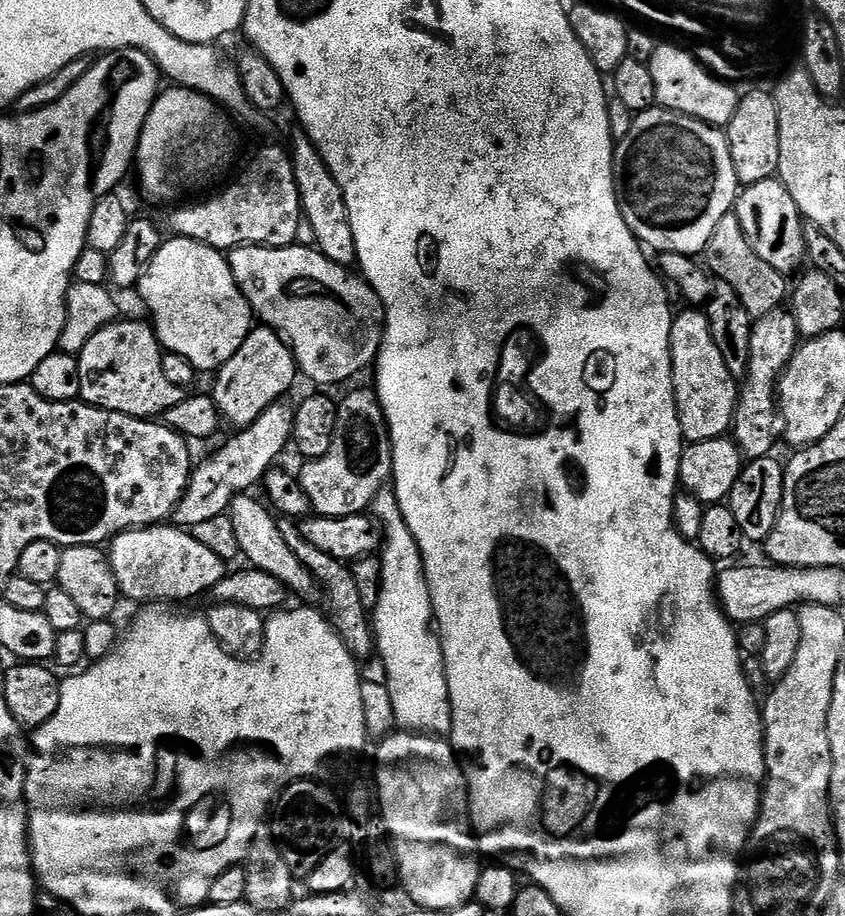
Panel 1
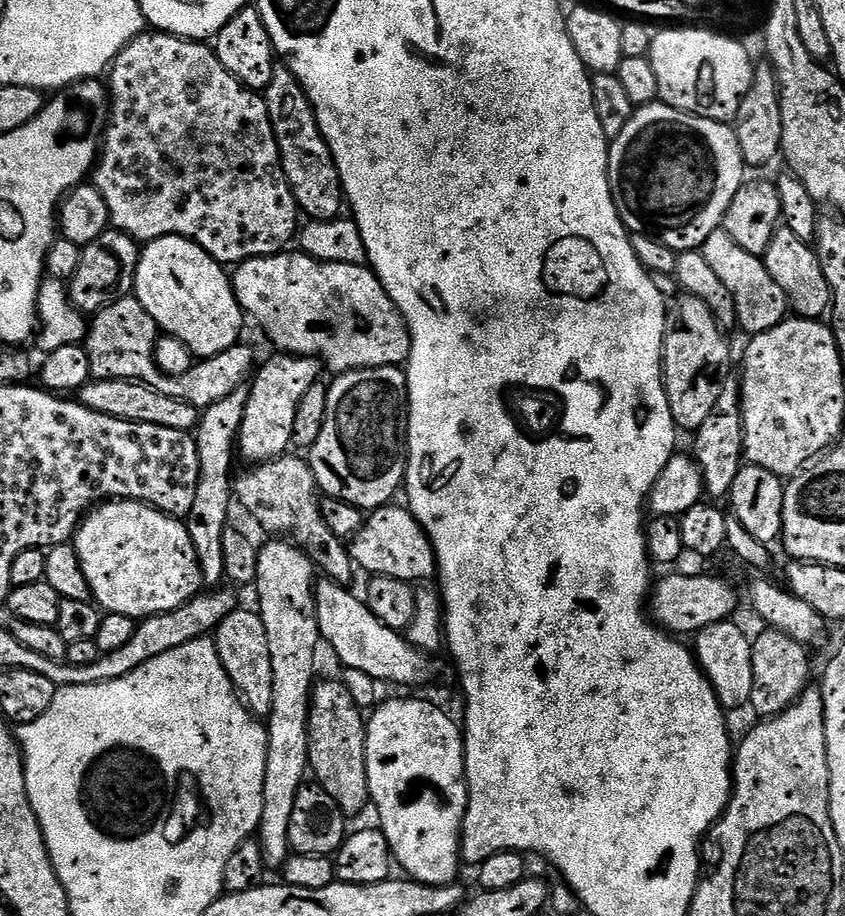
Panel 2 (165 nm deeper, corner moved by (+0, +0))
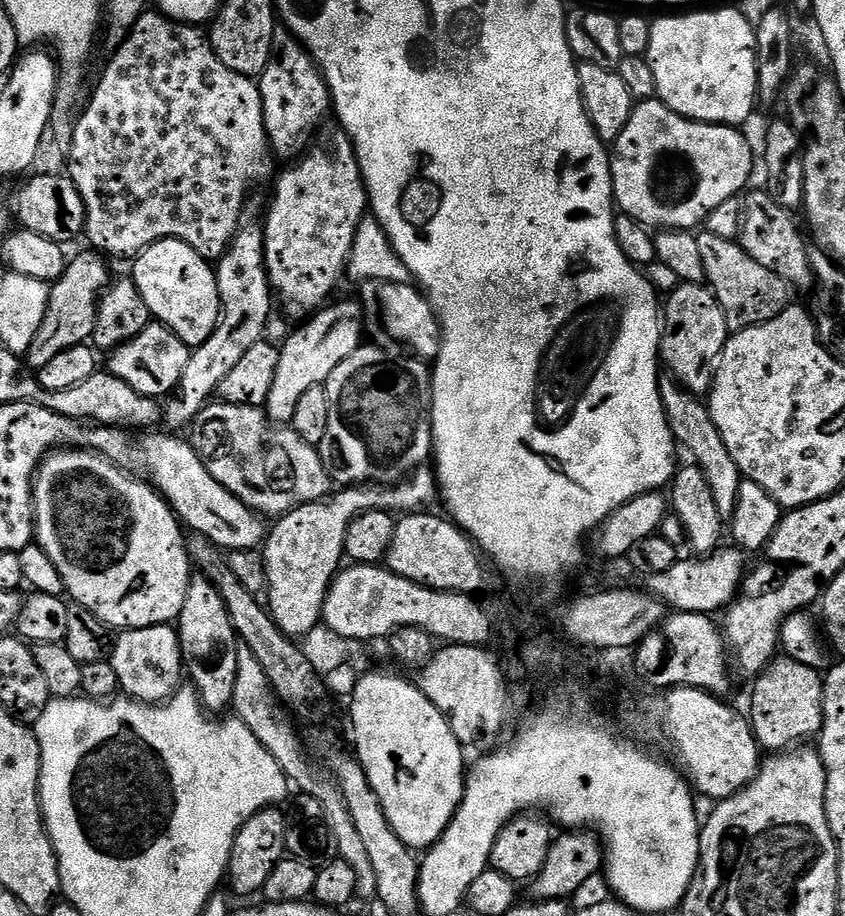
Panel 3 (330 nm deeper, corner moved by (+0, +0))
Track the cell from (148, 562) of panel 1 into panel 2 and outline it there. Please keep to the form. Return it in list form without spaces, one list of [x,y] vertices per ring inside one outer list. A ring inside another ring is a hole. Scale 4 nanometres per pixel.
[[[110,500],[91,509],[80,522],[74,537],[82,572],[92,591],[92,600],[105,613],[122,614],[131,620],[141,621],[146,616],[157,616],[182,606],[202,588],[200,563],[190,542],[187,523],[141,504],[138,500]]]

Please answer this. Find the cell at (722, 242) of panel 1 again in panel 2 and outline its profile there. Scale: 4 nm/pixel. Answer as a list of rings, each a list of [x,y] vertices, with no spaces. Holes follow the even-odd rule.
[[[724,227],[716,228],[714,234],[706,238],[702,251],[706,262],[710,262],[710,267],[714,269],[714,274],[718,274],[726,290],[730,290],[730,298],[734,298],[736,307],[736,322],[741,329],[744,327],[748,334],[768,332],[783,320],[789,319],[786,294],[782,286],[778,286],[778,282],[770,278],[770,270],[766,270],[763,259],[742,250],[742,246],[738,246],[738,242],[734,242],[734,238],[726,234]]]

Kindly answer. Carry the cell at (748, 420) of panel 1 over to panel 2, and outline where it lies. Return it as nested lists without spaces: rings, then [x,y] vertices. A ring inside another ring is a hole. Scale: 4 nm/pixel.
[[[729,378],[724,384],[722,394],[714,411],[706,417],[706,422],[698,426],[694,433],[696,441],[690,449],[696,465],[702,470],[704,490],[709,497],[727,497],[734,486],[734,478],[738,478],[738,470],[743,468],[744,459],[744,415],[740,409],[740,386],[735,379]]]

